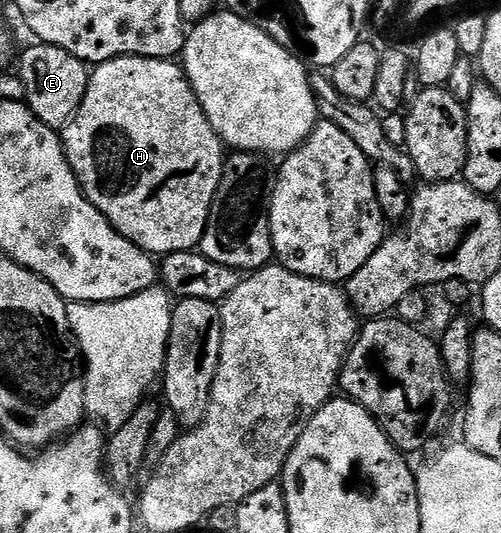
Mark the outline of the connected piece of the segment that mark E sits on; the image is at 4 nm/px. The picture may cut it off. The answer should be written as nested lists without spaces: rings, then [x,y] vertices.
[[[36,42],[33,45],[33,48],[25,50],[18,69],[18,75],[26,86],[26,103],[46,127],[63,129],[63,124],[75,117],[88,93],[89,65],[53,44]]]

